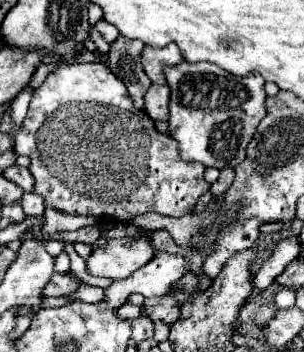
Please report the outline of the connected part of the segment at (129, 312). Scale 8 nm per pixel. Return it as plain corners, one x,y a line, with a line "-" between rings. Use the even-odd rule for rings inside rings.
126,302
126,304
122,304
118,308
118,316
120,318
138,318
140,314
142,314
142,308
136,306
136,304
130,304
130,302

